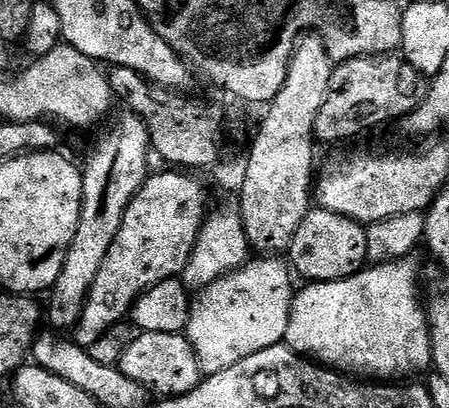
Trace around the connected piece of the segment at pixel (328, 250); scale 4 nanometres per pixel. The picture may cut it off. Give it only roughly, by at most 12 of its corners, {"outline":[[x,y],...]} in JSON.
{"outline":[[312,208],[288,251],[307,283],[367,265],[367,227]]}

